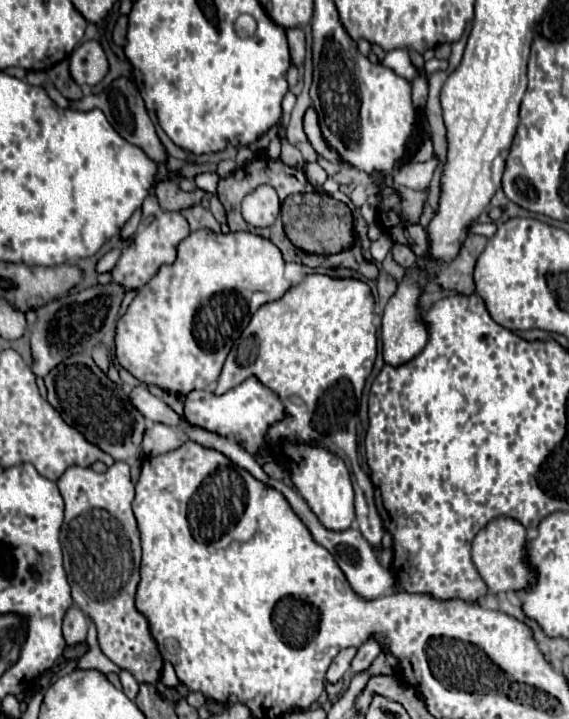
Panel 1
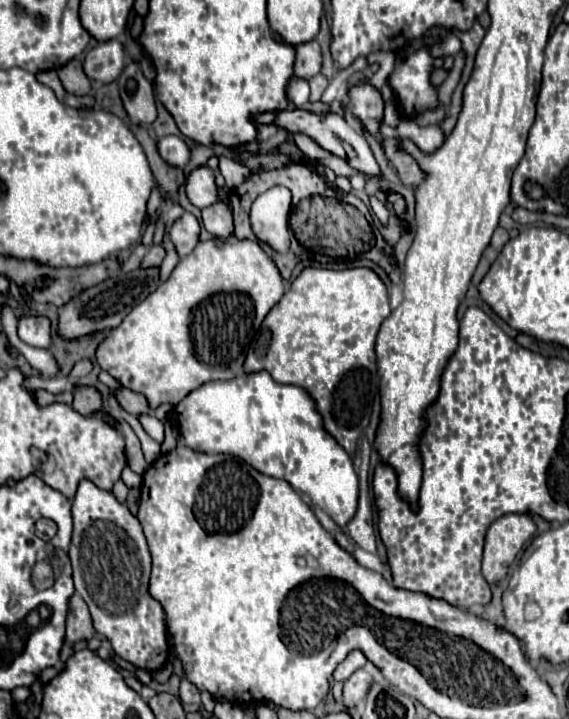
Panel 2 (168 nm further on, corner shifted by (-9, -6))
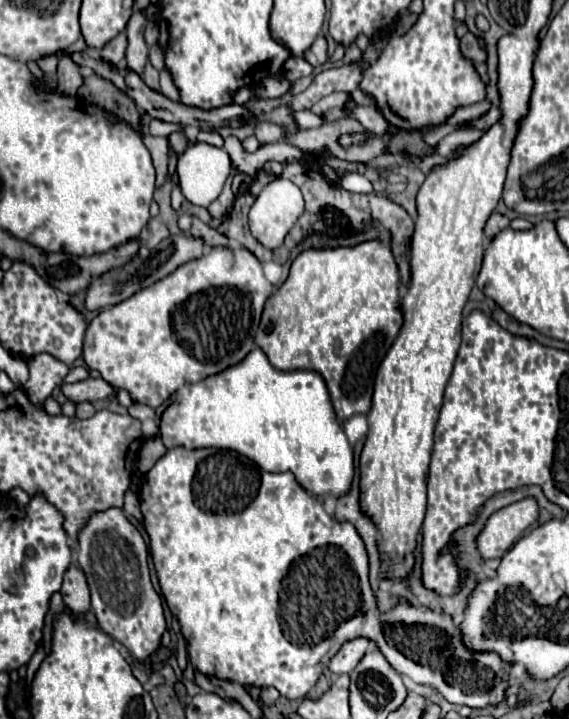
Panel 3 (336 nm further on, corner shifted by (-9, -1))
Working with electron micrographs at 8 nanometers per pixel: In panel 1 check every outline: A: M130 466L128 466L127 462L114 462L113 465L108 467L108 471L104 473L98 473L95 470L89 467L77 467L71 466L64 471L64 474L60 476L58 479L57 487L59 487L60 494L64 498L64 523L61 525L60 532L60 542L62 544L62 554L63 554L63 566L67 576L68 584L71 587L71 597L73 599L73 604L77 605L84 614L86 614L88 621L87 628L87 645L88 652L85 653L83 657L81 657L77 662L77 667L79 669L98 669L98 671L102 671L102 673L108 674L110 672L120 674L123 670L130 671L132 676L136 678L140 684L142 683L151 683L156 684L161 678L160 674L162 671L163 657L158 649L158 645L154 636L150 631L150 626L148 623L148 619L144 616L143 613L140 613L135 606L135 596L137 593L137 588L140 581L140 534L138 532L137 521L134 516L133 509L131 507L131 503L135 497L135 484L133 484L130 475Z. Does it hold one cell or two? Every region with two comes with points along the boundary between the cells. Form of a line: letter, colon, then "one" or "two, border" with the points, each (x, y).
A: two, border (90, 623), (93, 624), (96, 630), (96, 640), (99, 648), (122, 670)

